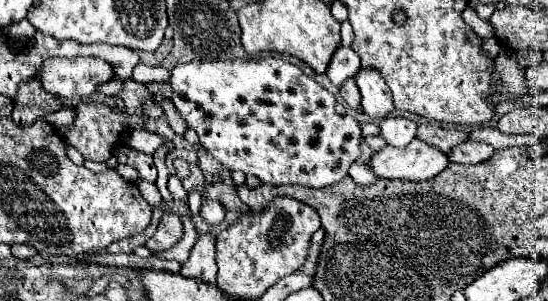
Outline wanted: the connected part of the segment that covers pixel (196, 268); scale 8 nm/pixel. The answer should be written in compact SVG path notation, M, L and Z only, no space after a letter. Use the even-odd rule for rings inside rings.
M201 234L195 242L189 260L181 268L181 276L197 278L205 284L215 284L217 264L215 264L215 236Z

